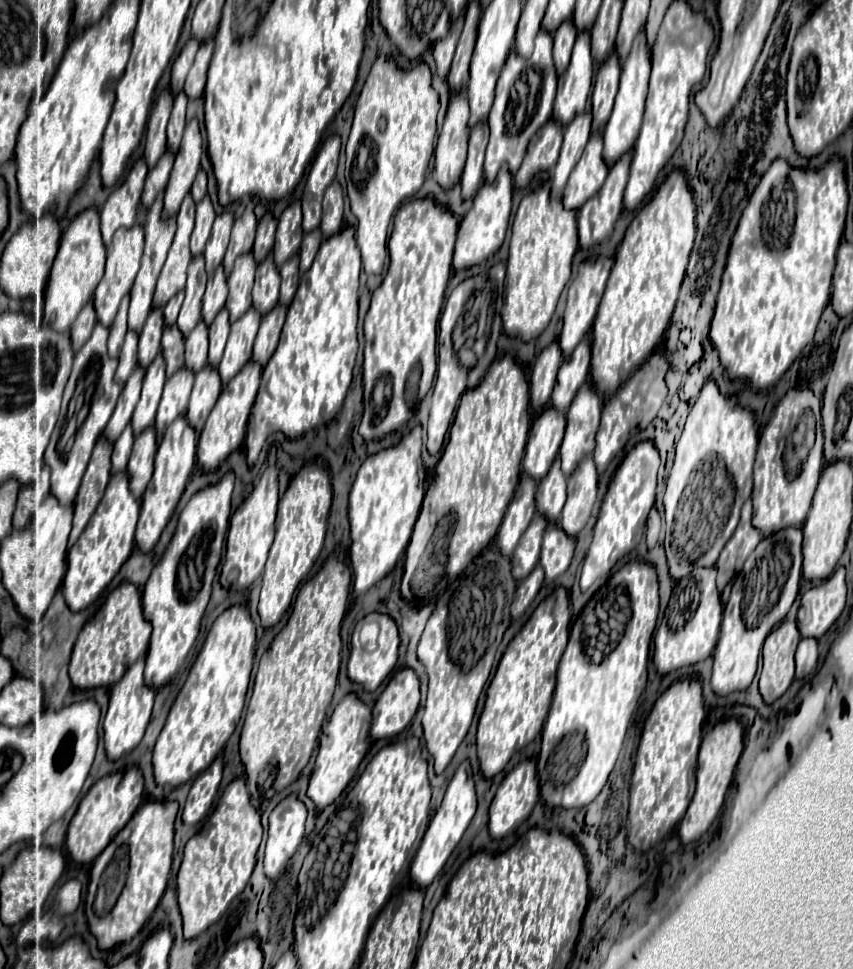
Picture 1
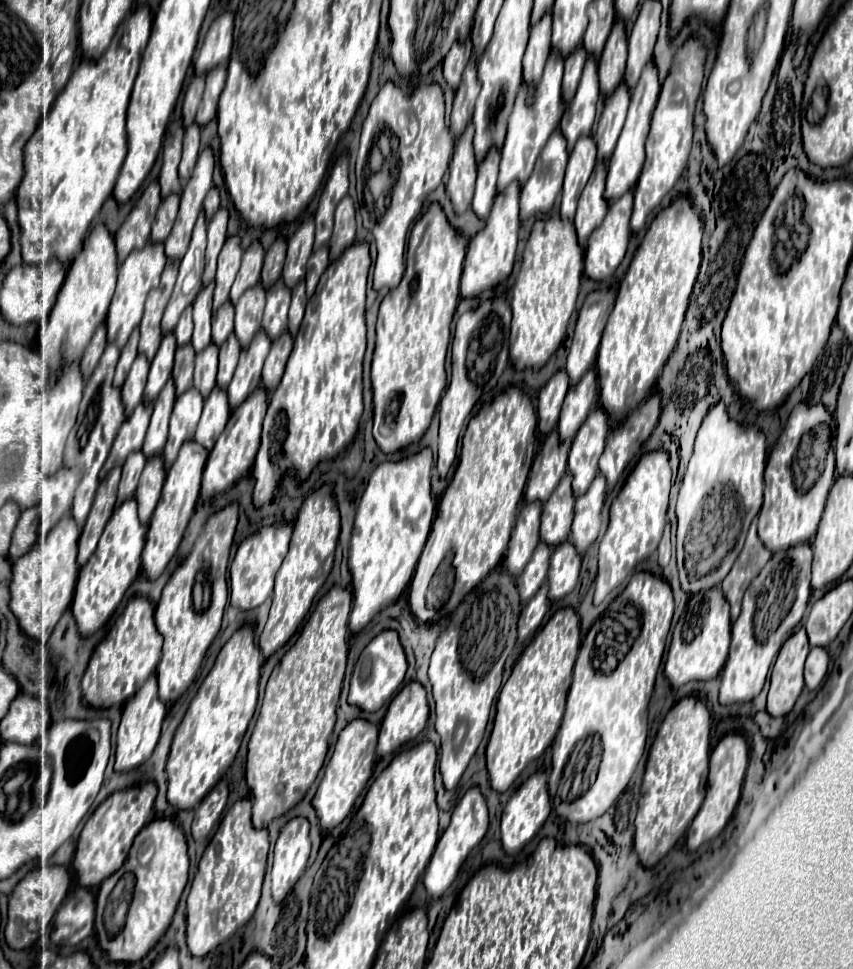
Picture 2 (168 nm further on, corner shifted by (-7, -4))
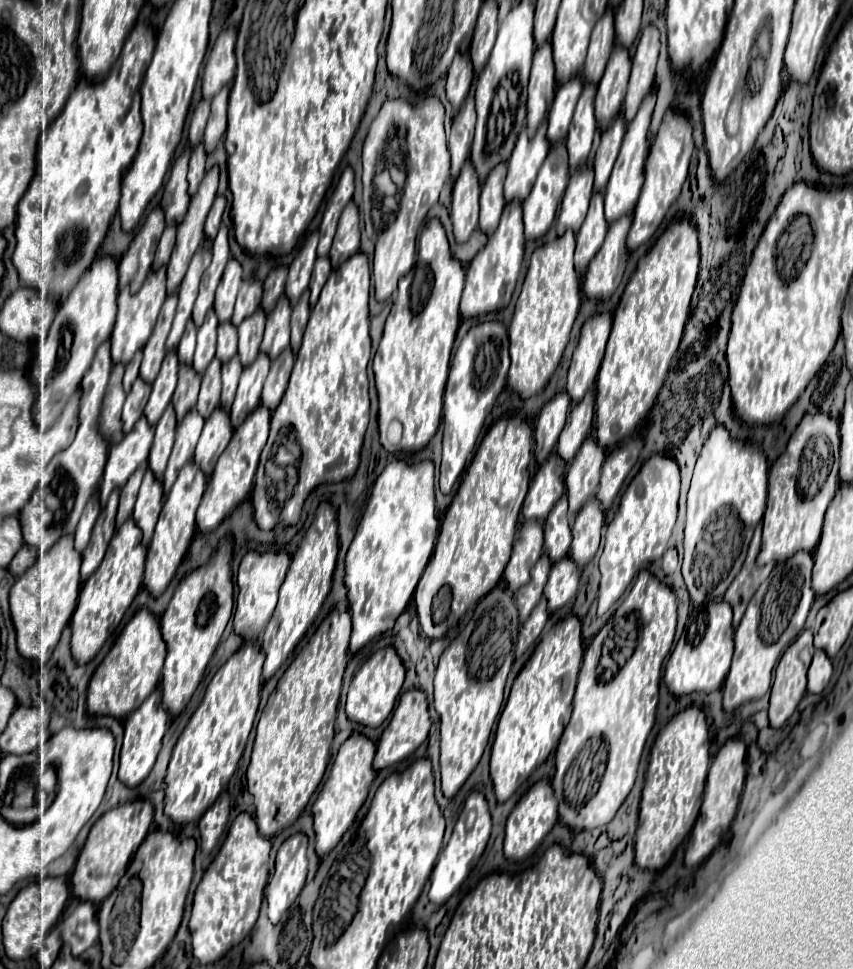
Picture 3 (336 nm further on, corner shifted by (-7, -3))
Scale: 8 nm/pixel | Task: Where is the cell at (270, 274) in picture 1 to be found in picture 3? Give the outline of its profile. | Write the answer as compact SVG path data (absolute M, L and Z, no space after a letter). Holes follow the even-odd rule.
M280 297L276 309L268 315L260 351L266 353L270 361L276 359L276 355L280 355L280 351L284 351L290 345L290 311L292 305L288 303L288 299Z

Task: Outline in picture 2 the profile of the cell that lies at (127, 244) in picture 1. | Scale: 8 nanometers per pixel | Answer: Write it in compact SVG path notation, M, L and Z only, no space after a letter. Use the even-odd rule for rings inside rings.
M144 244L142 250L132 252L122 266L118 268L118 284L116 284L116 292L114 298L110 302L108 308L108 316L106 316L106 328L108 328L108 342L116 344L118 348L122 348L130 336L130 332L134 330L134 326L140 324L142 312L144 312L144 302L146 296L152 288L158 286L160 282L160 274L164 270L166 264L166 254L164 254L164 246L162 244Z

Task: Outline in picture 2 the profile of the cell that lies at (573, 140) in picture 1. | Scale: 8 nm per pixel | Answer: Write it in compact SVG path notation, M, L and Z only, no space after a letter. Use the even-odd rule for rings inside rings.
M580 136L576 148L570 152L564 188L562 188L562 202L560 202L560 216L562 220L572 220L576 212L576 202L580 198L582 188L588 182L588 176L596 164L596 142L592 136Z

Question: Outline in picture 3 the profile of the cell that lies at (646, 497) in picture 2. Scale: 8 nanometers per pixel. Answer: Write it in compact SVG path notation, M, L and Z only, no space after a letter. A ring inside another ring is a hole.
M652 455L622 495L620 507L606 531L606 543L600 557L600 593L598 593L598 615L604 615L628 589L632 579L644 567L664 555L668 541L678 517L680 497L680 471L676 461L664 455Z

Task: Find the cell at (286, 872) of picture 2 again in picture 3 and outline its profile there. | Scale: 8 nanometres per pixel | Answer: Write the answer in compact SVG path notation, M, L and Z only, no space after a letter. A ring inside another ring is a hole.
M298 833L286 839L276 855L276 871L266 887L266 901L268 901L268 917L276 925L282 915L290 909L290 905L300 895L304 881L306 881L306 835Z

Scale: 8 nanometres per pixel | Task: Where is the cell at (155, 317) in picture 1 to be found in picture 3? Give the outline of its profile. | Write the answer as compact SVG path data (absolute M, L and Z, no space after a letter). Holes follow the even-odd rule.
M168 351L166 359L162 363L162 369L152 385L152 393L150 393L146 411L144 411L144 415L152 427L160 421L160 415L168 407L174 387L176 387L176 381L178 381L178 357L174 351Z

